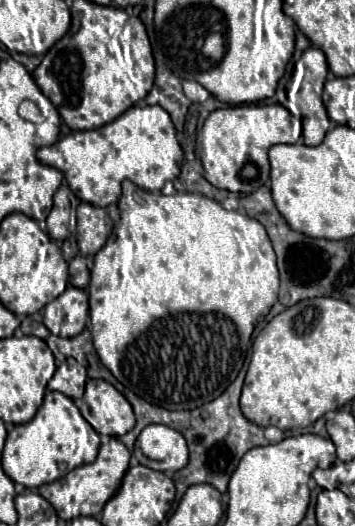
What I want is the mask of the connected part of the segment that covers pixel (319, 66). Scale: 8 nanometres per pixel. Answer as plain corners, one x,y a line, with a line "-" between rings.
311,46
311,48
307,48
307,50
303,52
301,60
303,60
303,64
307,66
307,74
305,74
305,78
313,84
315,94
321,96
321,92
323,92
323,84
325,84
325,76
327,76
327,72
329,72
329,68
327,68
327,60
325,60
323,52
321,52
319,48
313,48
313,46

